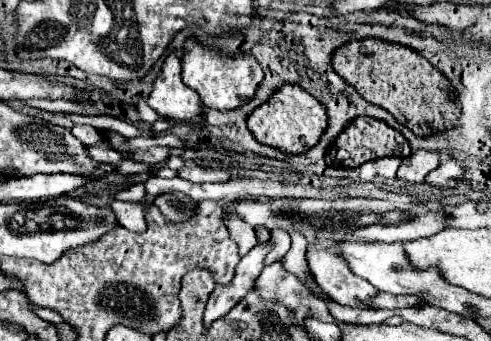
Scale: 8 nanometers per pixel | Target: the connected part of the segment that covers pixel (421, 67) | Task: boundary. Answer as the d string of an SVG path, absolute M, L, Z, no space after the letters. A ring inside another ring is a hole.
M373 38L349 42L333 54L333 68L345 82L353 84L367 102L385 108L419 138L451 130L459 122L459 108L455 96L451 96L453 88L449 80L411 48Z

